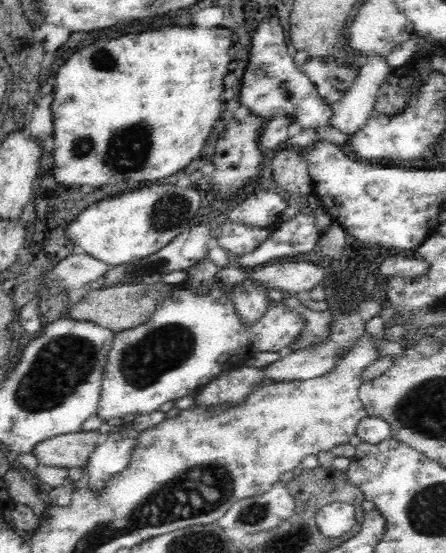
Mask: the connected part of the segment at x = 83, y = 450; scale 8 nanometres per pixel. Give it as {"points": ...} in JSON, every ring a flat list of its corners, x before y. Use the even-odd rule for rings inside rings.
{"points":[[80,431,63,434,40,442,34,450,38,464,54,468,86,469,92,452,99,446,107,434,98,431]]}

